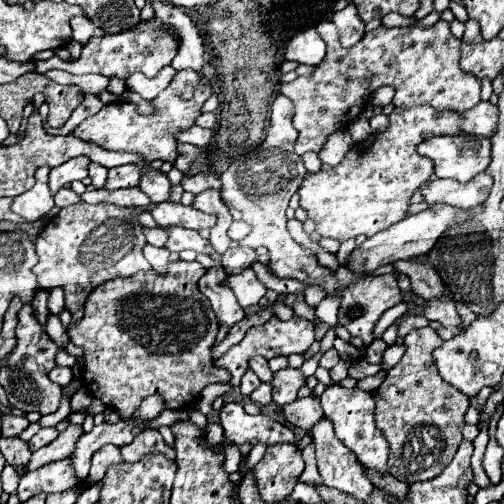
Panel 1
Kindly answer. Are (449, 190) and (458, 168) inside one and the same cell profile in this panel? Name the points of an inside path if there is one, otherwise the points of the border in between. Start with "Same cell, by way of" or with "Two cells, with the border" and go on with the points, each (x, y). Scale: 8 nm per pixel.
Two cells, with the border (437, 178), (449, 178), (455, 181), (460, 181), (461, 183), (466, 183), (467, 181), (472, 181), (473, 177), (476, 177), (479, 173), (485, 172)

